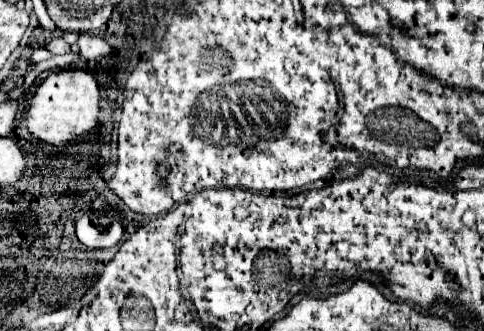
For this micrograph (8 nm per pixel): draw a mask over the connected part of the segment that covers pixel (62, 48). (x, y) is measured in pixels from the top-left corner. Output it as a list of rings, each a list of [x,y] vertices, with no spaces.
[[[55,38],[55,40],[51,40],[51,42],[47,44],[47,50],[49,50],[51,54],[69,54],[69,52],[71,52],[71,46],[69,46],[63,38]]]

